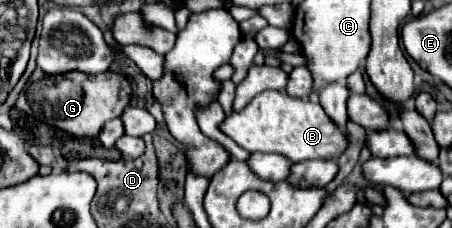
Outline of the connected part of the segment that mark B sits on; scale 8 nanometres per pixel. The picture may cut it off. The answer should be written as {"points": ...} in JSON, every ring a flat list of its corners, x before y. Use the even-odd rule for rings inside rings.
{"points":[[265,90,257,94,241,112,225,116,219,130,247,152,273,152,289,158,291,162,311,158,333,160,347,148,347,134,329,120,317,100,297,100,277,90]]}

